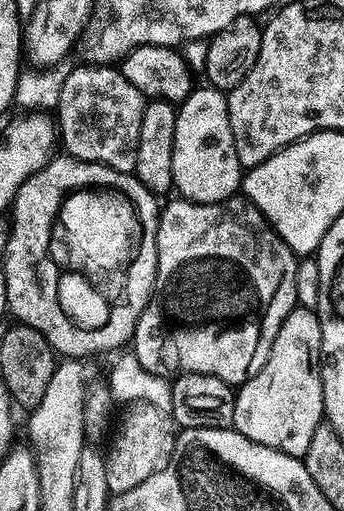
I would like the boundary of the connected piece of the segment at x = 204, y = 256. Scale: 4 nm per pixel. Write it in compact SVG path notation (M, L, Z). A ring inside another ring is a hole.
M231 198L220 201L218 204L197 204L192 200L175 199L167 208L165 205L161 209L158 218L158 246L156 249L158 273L154 283L154 294L146 309L142 311L138 325L134 328L132 354L138 359L140 366L144 366L144 370L148 370L156 376L174 378L181 372L195 372L215 376L231 386L241 386L264 366L264 362L272 350L272 342L276 342L276 334L280 334L280 326L284 322L284 318L288 318L288 314L298 304L296 270L299 257L295 256L290 247L278 237L278 233L270 227L270 223L262 215L262 211L245 198Z

